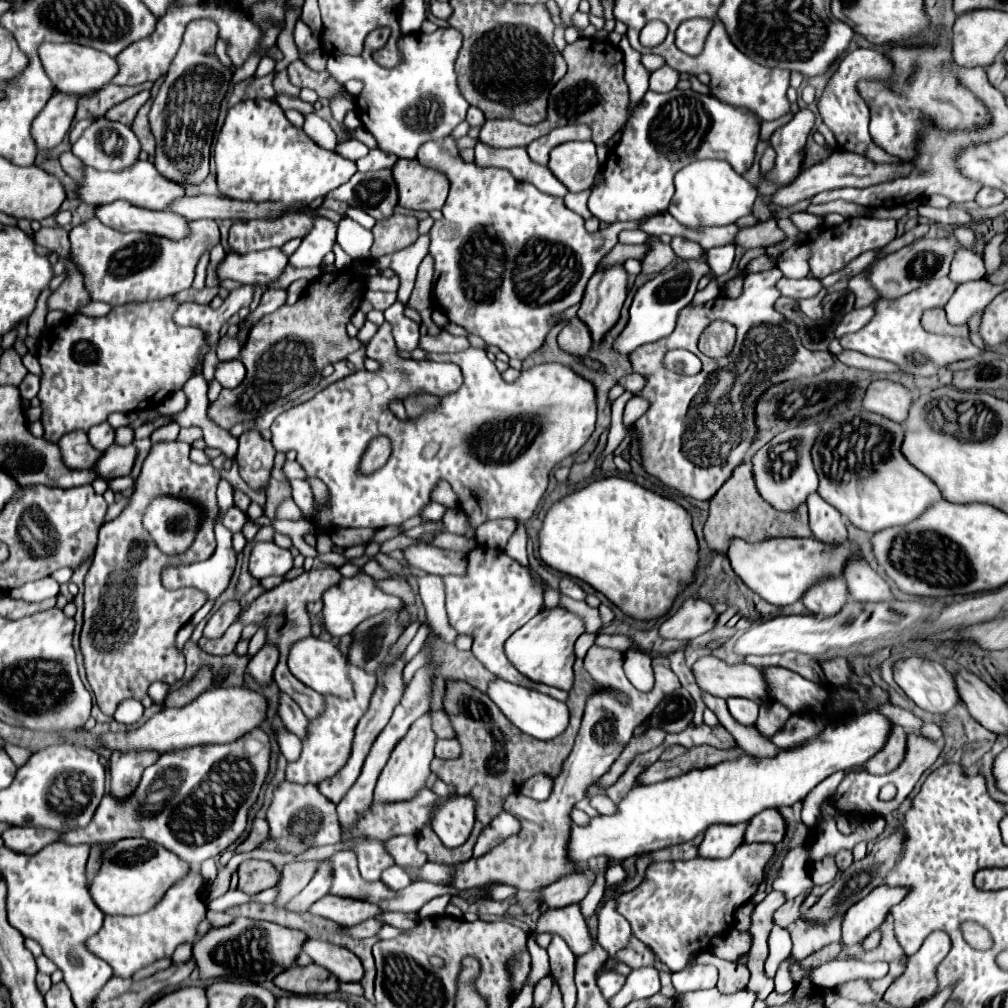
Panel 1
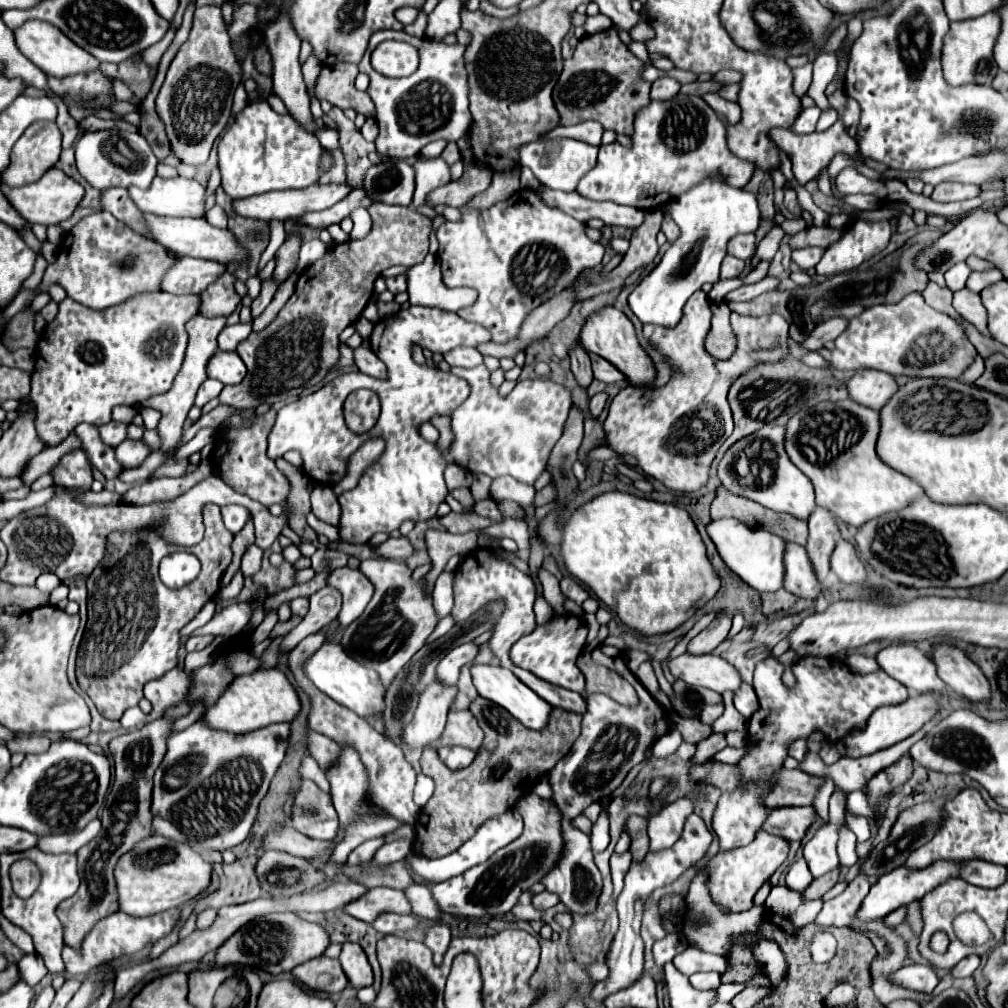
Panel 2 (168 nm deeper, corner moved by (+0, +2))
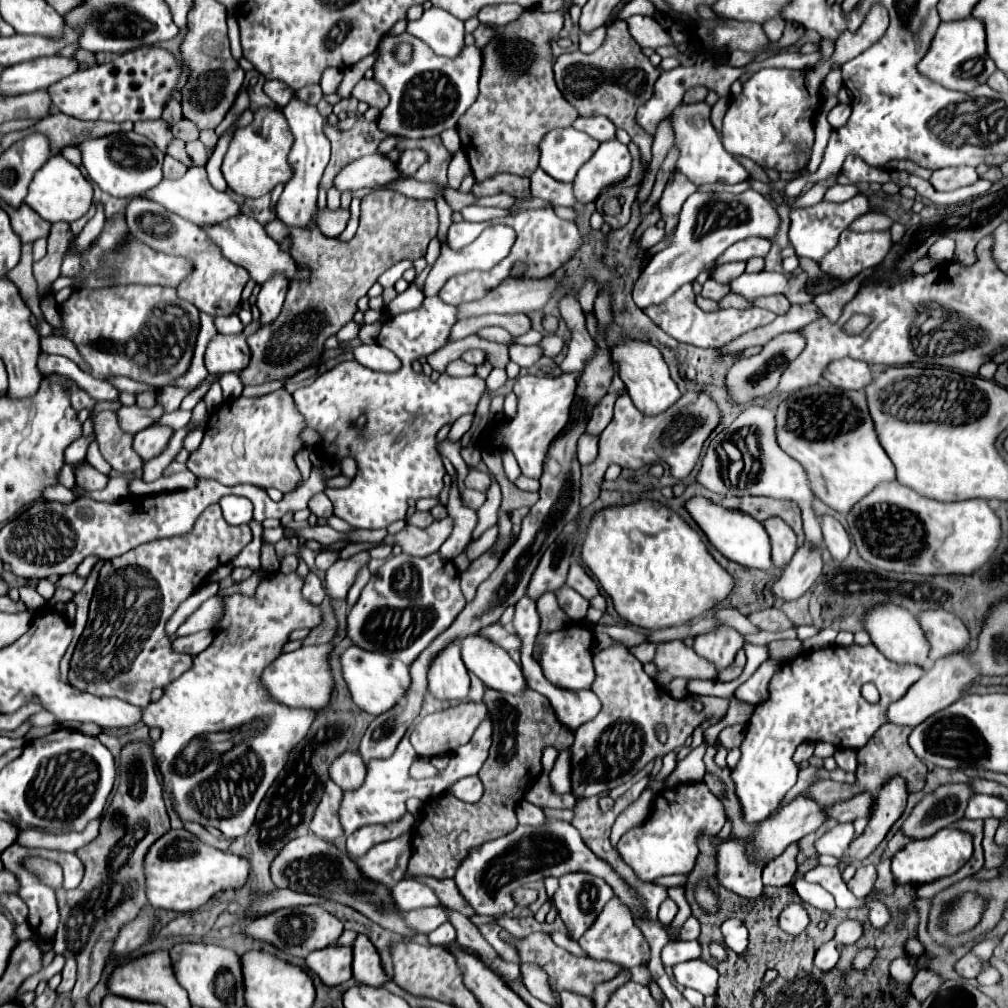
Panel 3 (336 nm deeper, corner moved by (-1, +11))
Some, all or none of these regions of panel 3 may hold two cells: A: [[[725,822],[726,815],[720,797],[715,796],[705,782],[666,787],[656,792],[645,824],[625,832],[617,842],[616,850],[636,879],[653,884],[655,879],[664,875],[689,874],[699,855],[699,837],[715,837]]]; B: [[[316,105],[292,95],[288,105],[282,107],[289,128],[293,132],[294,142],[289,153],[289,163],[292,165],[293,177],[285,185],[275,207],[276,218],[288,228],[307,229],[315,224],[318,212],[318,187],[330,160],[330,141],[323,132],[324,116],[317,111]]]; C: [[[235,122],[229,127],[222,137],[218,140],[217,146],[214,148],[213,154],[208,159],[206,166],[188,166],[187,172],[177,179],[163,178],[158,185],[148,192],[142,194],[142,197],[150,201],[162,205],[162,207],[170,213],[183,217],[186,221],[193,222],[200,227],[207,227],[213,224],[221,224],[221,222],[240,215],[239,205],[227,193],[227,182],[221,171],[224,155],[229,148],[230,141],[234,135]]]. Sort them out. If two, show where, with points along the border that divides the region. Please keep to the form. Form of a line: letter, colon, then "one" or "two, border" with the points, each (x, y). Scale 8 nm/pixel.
A: one
B: one
C: two, border (205, 167), (208, 180), (223, 192)

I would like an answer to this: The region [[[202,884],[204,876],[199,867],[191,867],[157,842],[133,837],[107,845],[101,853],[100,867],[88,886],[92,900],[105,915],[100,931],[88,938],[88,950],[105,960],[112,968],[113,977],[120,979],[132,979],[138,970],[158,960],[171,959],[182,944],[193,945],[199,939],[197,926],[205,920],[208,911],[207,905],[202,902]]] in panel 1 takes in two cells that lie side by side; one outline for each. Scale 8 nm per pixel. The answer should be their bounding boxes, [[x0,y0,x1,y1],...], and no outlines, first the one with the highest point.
[[88,837,191,915],[87,867,208,979]]

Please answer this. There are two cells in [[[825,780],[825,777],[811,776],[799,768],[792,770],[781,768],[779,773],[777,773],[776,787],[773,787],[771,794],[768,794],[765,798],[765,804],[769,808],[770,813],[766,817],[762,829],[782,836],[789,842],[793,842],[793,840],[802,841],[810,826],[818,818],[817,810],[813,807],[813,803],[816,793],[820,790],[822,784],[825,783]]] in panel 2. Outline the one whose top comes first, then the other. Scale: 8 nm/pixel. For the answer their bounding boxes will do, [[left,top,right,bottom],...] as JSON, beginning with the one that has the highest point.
[[765,767,825,810],[762,806,817,842]]

